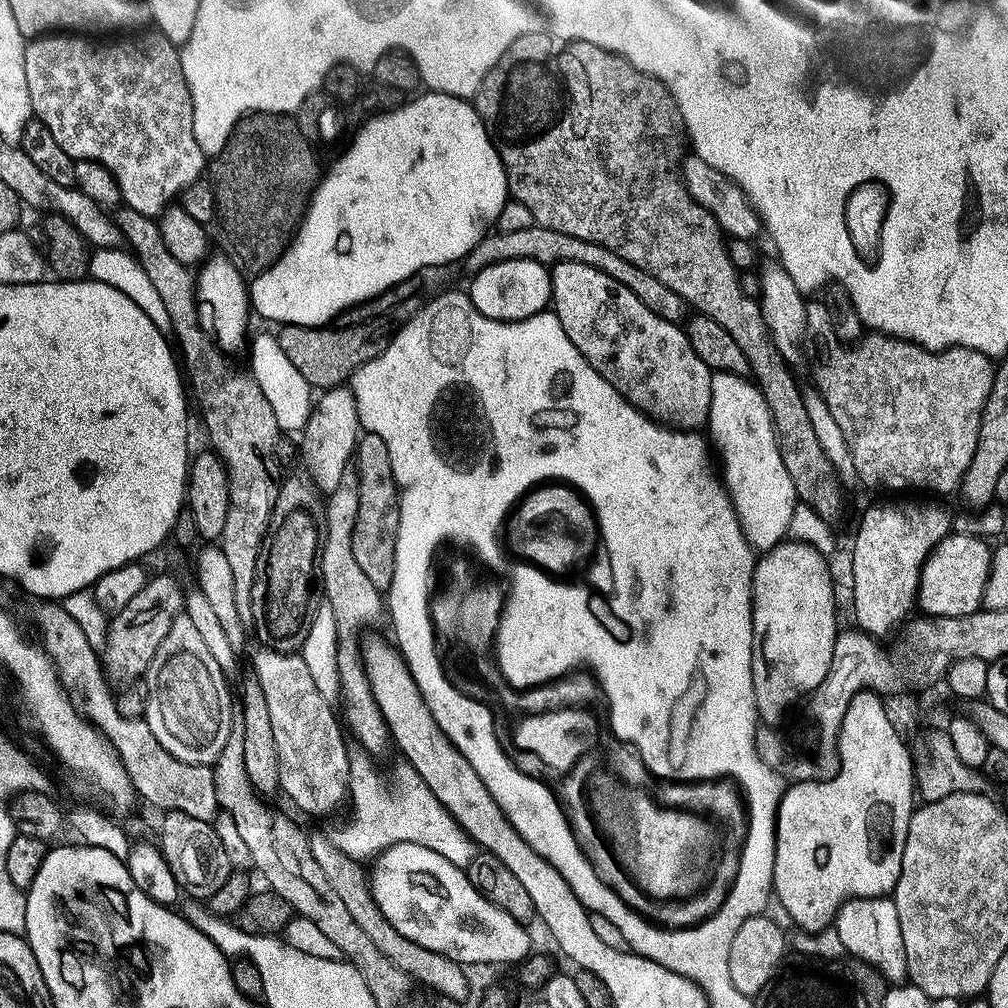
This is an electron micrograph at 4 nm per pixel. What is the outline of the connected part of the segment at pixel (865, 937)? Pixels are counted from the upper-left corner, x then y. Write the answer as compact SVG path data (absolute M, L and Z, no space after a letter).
M888 896L847 900L836 909L834 927L849 957L874 966L885 982L899 986L908 980L906 948L902 946L902 926L898 923L896 904Z

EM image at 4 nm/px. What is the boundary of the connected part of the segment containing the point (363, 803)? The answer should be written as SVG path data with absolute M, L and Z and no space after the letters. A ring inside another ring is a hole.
M367 754L353 755L348 761L348 791L350 808L352 804L352 825L345 830L344 836L352 840L361 857L375 857L385 848L396 843L417 843L426 846L437 854L442 854L450 862L466 866L474 855L472 839L458 826L458 822L430 794L430 786L422 782L422 778L407 762L392 772L392 781L387 780L375 768L373 757Z

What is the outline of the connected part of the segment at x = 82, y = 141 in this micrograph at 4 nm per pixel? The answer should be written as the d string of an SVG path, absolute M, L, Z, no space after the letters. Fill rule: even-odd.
M151 30L152 32L141 31L139 34L132 34L129 40L116 40L120 38L112 38L112 40L107 44L107 39L104 38L89 38L84 34L45 34L42 36L37 36L35 38L29 39L24 46L24 73L26 74L26 86L30 90L30 102L32 103L32 111L34 116L46 124L47 129L50 130L50 133L54 136L56 142L59 146L62 146L62 149L72 157L73 161L78 160L92 160L95 163L100 163L102 167L106 167L111 172L112 176L115 178L119 190L122 194L123 203L127 205L129 209L133 212L141 212L147 216L153 218L159 217L163 213L164 209L169 207L177 199L178 194L183 193L185 188L189 188L191 184L195 184L197 180L201 179L203 170L206 168L206 154L198 146L198 138L194 138L194 110L192 109L192 99L190 98L190 90L188 89L188 83L186 78L182 74L182 62L180 61L180 48L177 45L172 44L167 40L167 38L159 32L159 30Z

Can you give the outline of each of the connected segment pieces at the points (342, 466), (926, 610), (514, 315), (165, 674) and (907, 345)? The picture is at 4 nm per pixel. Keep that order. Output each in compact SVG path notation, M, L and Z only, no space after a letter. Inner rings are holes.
M332 386L325 392L328 393L320 401L317 399L311 405L311 412L307 424L302 429L302 436L304 436L304 460L312 464L311 479L321 493L327 494L336 489L338 482L342 482L342 474L349 471L361 426L351 387Z
M950 534L928 555L920 575L918 608L925 616L965 616L981 611L993 549L979 536Z
M504 260L501 262L501 264L491 264L490 266L486 266L480 272L475 273L471 279L472 285L467 285L466 288L468 298L471 300L474 307L481 312L481 314L483 314L486 318L490 318L491 320L525 320L534 314L545 311L545 309L549 307L552 298L552 273L547 267L545 267L545 265L539 264L537 260Z
M186 615L174 618L169 633L150 659L148 671L142 677L143 684L142 718L150 726L150 734L158 738L162 750L182 762L215 764L234 730L232 696L228 693L230 682Z
M813 304L807 305L806 320L807 331L812 336L812 348L816 351L816 383L814 388L824 397L830 414L834 416L835 422L842 428L842 435L846 440L846 446L853 456L854 467L857 470L857 481L868 488L889 488L892 492L933 492L936 498L944 498L951 492L955 493L964 481L966 470L976 453L976 443L980 437L980 415L988 395L992 393L992 378L994 375L993 361L980 352L979 347L947 347L939 352L932 352L918 343L910 340L901 340L899 336L889 336L879 330L869 331L861 336L855 343L844 343L835 336L835 328L832 325L832 312L829 305Z

